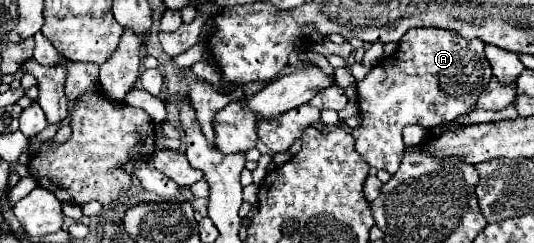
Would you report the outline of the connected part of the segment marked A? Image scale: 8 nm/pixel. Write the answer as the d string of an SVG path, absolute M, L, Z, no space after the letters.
M410 29L396 55L384 57L358 83L358 107L362 123L352 129L356 151L376 169L394 175L400 167L404 141L402 129L410 123L432 129L442 121L454 121L468 113L470 105L490 81L492 67L484 55L482 39L462 39L456 31Z

